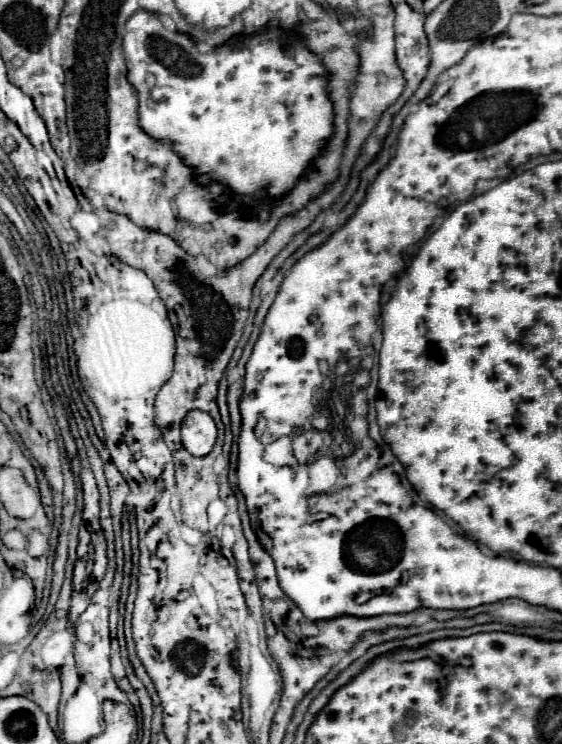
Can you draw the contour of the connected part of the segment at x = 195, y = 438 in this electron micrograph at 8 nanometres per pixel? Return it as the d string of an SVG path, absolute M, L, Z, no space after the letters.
M194 410L186 414L182 422L182 444L192 456L206 456L216 442L216 424L210 414Z

